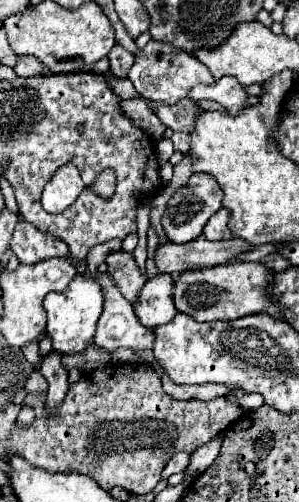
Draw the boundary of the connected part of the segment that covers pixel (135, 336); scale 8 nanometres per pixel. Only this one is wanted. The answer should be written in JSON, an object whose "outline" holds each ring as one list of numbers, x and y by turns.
{"outline":[[100,273,96,279,102,285,105,300,97,322,94,343,110,353,118,347,152,349,152,329,136,321,134,307,130,301,120,297,120,291,116,285,112,285,108,273]]}

